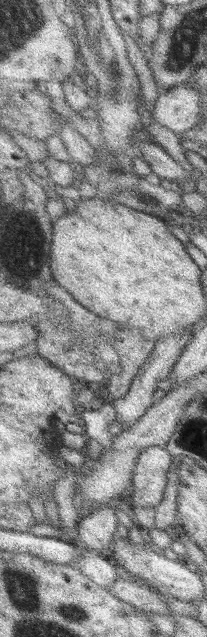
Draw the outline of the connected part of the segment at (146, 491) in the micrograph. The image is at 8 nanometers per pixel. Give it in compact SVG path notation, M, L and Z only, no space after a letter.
M154 446L141 453L133 479L131 509L157 509L164 503L174 463L173 453L165 446Z

